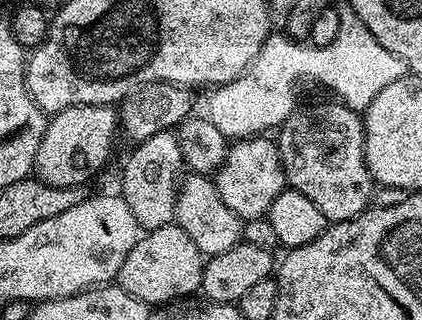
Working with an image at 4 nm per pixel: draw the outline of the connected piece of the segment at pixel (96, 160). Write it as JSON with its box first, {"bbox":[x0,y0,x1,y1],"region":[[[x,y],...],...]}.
{"bbox":[34,105,120,187],"region":[[[76,105],[49,116],[34,171],[37,178],[57,187],[80,187],[110,159],[114,138],[120,135],[120,115],[110,105]]]}

